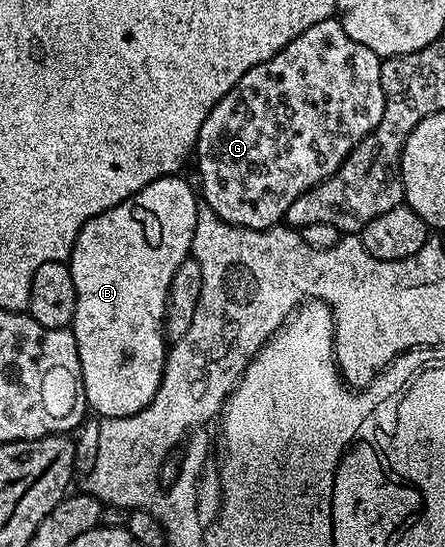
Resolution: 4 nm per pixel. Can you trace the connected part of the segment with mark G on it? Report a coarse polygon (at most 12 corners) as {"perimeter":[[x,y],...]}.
{"perimeter":[[341,19],[204,118],[205,207],[281,225],[380,122],[380,57]]}

